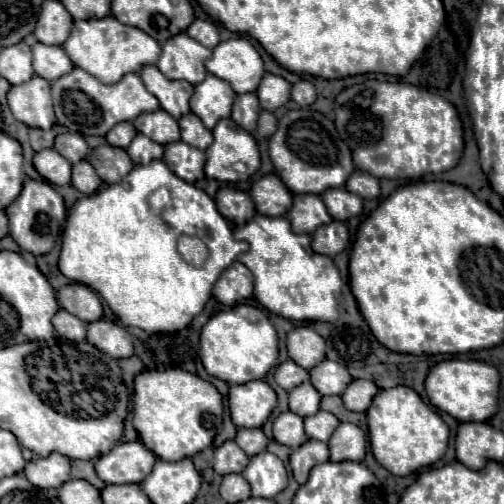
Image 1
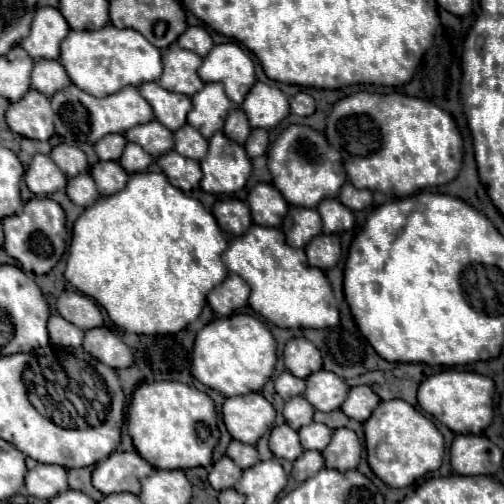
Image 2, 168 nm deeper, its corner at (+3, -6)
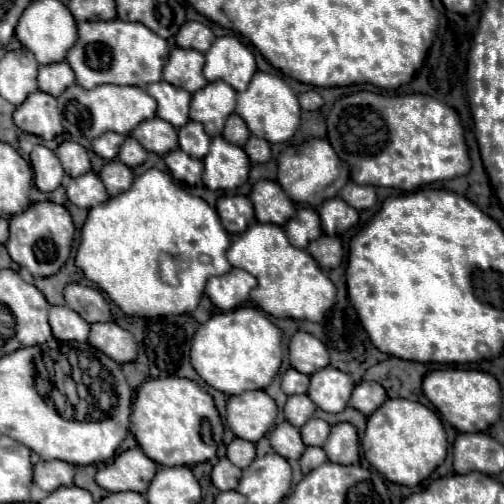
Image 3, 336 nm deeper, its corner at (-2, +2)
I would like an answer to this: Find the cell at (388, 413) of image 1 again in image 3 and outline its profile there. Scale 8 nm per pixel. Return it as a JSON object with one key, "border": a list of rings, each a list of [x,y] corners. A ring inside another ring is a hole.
{"border":[[[389,398],[369,416],[361,446],[367,462],[375,470],[379,470],[389,482],[403,486],[417,486],[427,480],[447,456],[447,436],[439,416],[423,404],[403,398]]]}

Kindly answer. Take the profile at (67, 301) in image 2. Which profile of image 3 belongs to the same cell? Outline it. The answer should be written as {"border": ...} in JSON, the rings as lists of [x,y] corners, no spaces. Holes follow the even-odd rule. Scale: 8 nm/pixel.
{"border":[[[69,284],[69,286],[65,286],[63,294],[65,294],[67,308],[75,310],[89,324],[93,324],[93,322],[109,322],[111,320],[109,304],[101,296],[99,290],[83,286],[83,284]]]}

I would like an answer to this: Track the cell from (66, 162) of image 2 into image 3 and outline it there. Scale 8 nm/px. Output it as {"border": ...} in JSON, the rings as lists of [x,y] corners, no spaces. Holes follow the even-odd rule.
{"border":[[[63,142],[55,150],[55,154],[61,160],[65,174],[69,174],[73,178],[81,176],[81,174],[87,174],[91,170],[91,162],[89,162],[87,150],[77,142]]]}

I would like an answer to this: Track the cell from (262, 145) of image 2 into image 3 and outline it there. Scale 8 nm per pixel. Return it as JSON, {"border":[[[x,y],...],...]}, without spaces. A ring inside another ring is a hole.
{"border":[[[251,136],[245,144],[245,152],[251,160],[251,164],[263,164],[271,158],[271,150],[269,144],[265,140],[255,140],[255,136]]]}

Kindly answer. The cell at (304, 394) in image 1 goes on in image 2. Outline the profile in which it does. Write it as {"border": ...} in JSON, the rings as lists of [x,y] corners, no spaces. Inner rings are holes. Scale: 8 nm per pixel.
{"border":[[[294,396],[284,406],[286,424],[290,424],[294,430],[300,430],[302,426],[310,424],[312,416],[314,416],[314,408],[304,396]]]}

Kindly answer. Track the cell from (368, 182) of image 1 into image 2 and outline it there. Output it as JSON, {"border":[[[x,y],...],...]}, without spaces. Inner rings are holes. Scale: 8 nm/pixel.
{"border":[[[346,182],[340,190],[338,200],[342,200],[342,204],[346,204],[350,210],[364,210],[372,204],[372,192],[370,190],[358,190],[350,182]]]}

